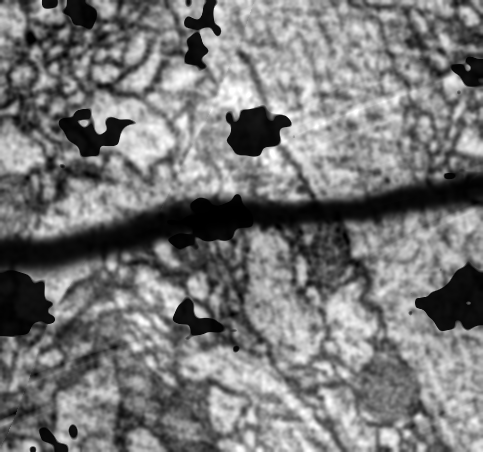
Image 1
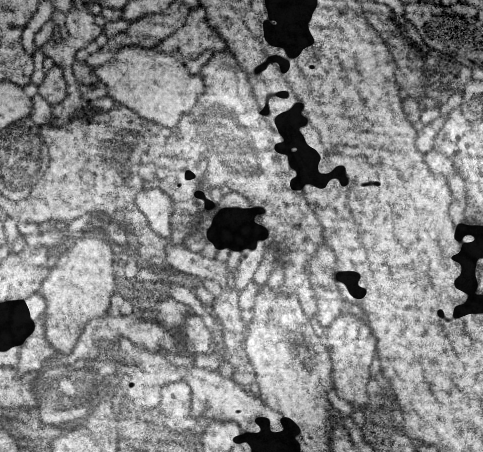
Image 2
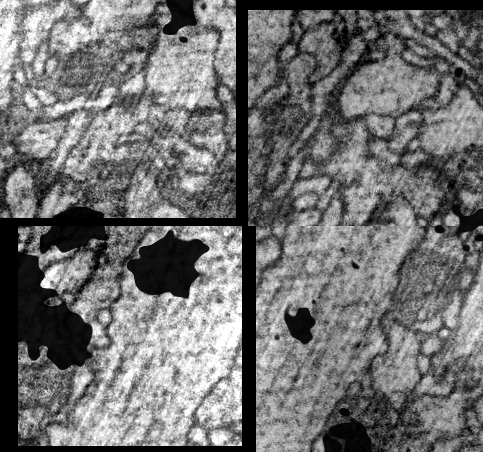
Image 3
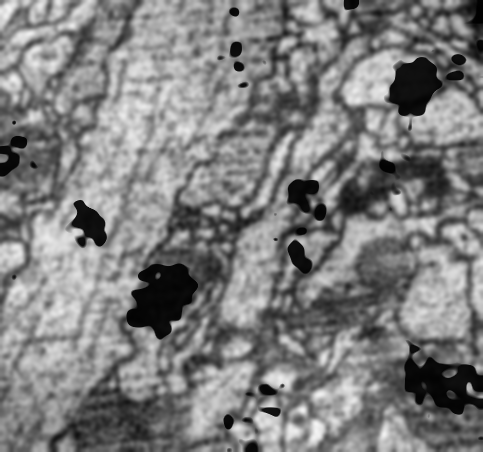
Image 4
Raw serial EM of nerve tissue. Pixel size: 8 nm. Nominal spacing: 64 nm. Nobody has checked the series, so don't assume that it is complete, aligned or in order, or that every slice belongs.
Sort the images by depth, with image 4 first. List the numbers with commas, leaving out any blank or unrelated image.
4, 3, 1, 2

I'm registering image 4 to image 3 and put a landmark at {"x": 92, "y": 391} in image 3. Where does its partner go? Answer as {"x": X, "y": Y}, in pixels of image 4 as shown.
{"x": 75, "y": 171}

